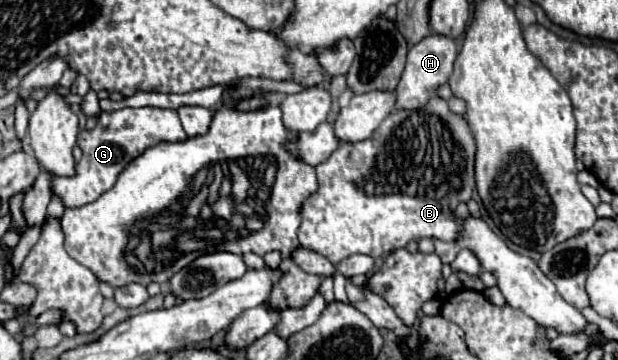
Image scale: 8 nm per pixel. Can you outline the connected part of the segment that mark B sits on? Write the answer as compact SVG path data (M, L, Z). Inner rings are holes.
M439 96L417 110L393 110L373 132L371 138L361 142L343 142L317 170L319 190L305 202L303 222L299 228L299 242L305 248L325 254L325 258L337 266L341 260L353 254L367 254L381 258L397 248L405 248L409 240L423 236L455 240L457 220L453 210L459 202L469 202L475 188L475 138L465 122L457 114L449 114L447 102Z

